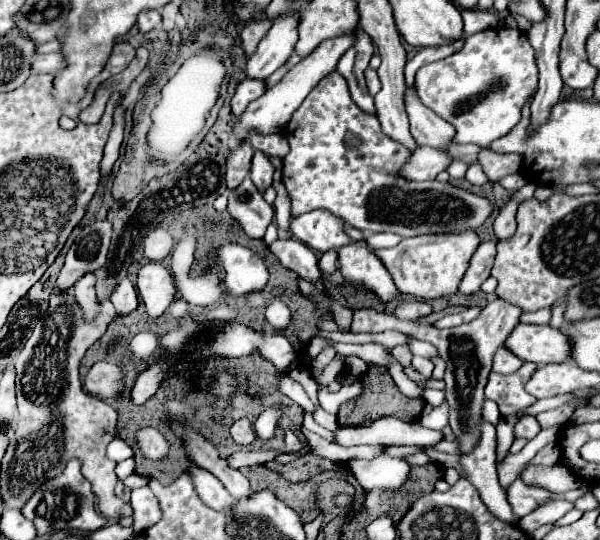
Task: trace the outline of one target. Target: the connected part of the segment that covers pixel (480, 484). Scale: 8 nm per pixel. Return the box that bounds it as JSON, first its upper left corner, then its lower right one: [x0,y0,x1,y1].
[461,423,517,523]

